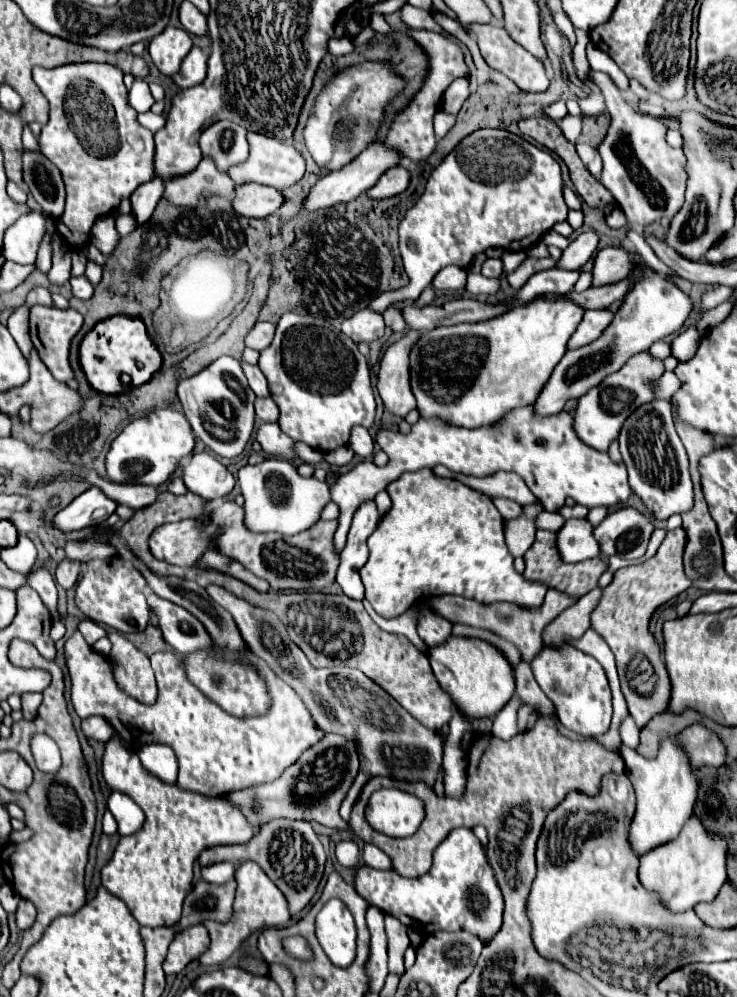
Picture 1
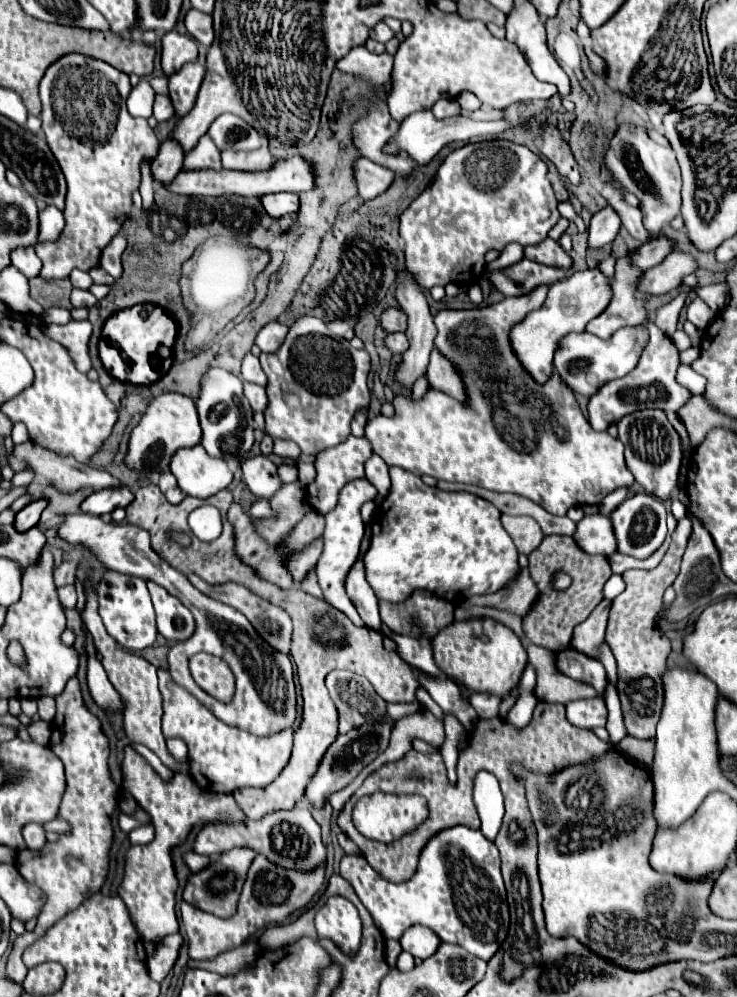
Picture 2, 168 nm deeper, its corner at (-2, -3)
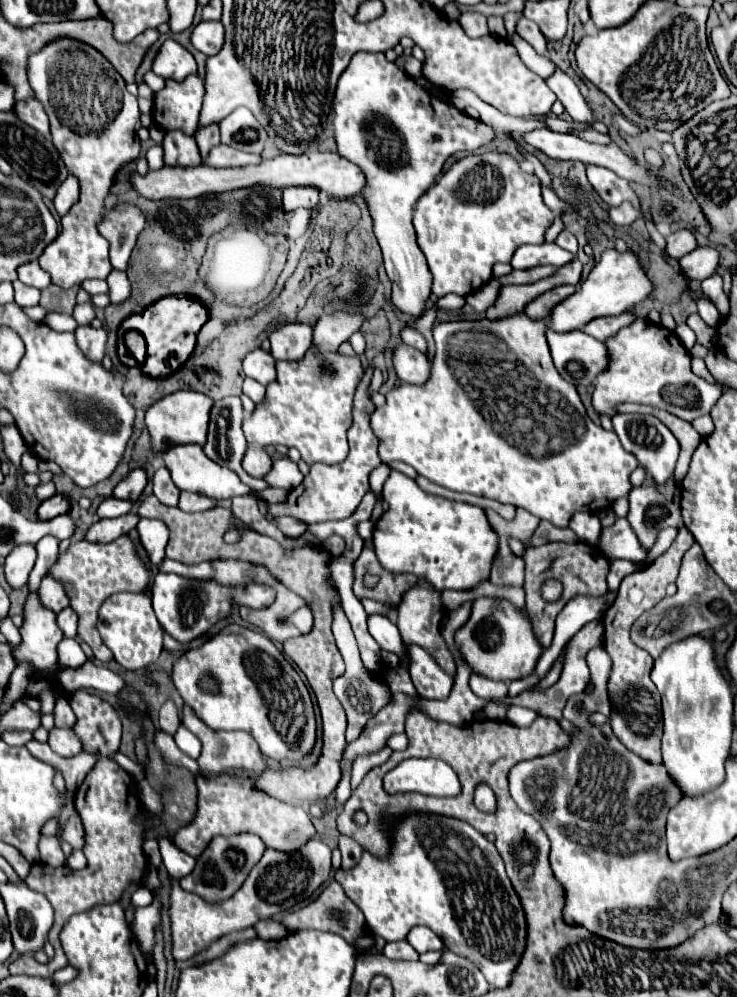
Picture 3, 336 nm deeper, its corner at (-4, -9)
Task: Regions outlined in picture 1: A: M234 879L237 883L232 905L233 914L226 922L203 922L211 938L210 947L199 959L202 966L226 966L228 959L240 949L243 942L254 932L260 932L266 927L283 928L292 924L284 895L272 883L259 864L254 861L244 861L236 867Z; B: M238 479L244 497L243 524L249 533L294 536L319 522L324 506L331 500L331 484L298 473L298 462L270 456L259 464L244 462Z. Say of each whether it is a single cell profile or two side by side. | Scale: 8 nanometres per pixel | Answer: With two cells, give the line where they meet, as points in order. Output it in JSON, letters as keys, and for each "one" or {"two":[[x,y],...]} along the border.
{"A":"one","B":"one"}

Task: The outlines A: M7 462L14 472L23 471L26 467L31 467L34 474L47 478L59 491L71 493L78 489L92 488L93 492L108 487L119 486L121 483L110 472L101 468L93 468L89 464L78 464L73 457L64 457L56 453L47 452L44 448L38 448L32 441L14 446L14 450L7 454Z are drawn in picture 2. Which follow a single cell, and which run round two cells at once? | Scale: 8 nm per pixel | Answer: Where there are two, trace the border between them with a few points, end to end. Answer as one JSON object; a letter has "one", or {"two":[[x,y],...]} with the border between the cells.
{"A":"one"}

